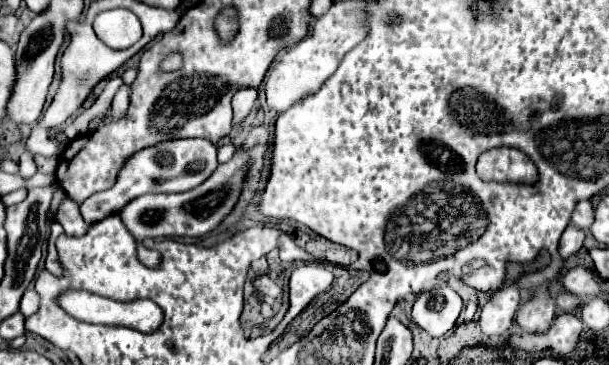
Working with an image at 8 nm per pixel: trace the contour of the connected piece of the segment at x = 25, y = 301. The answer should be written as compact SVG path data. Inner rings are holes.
M31 286L31 288L27 288L27 290L25 290L25 294L23 294L23 298L21 298L19 312L27 318L27 316L35 314L35 312L37 312L37 308L39 308L39 294L37 294L37 292L35 292L35 288Z

